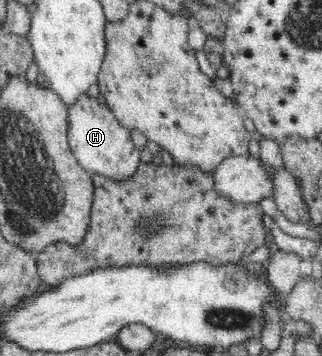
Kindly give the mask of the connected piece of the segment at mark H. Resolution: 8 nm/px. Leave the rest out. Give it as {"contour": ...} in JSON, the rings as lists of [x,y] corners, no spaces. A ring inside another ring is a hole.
{"contour":[[[84,94],[75,103],[68,105],[67,111],[69,147],[84,171],[114,180],[126,180],[134,176],[138,162],[141,162],[140,151],[130,137],[131,130],[118,123],[119,120],[106,103],[102,104],[97,98],[89,98]]]}

